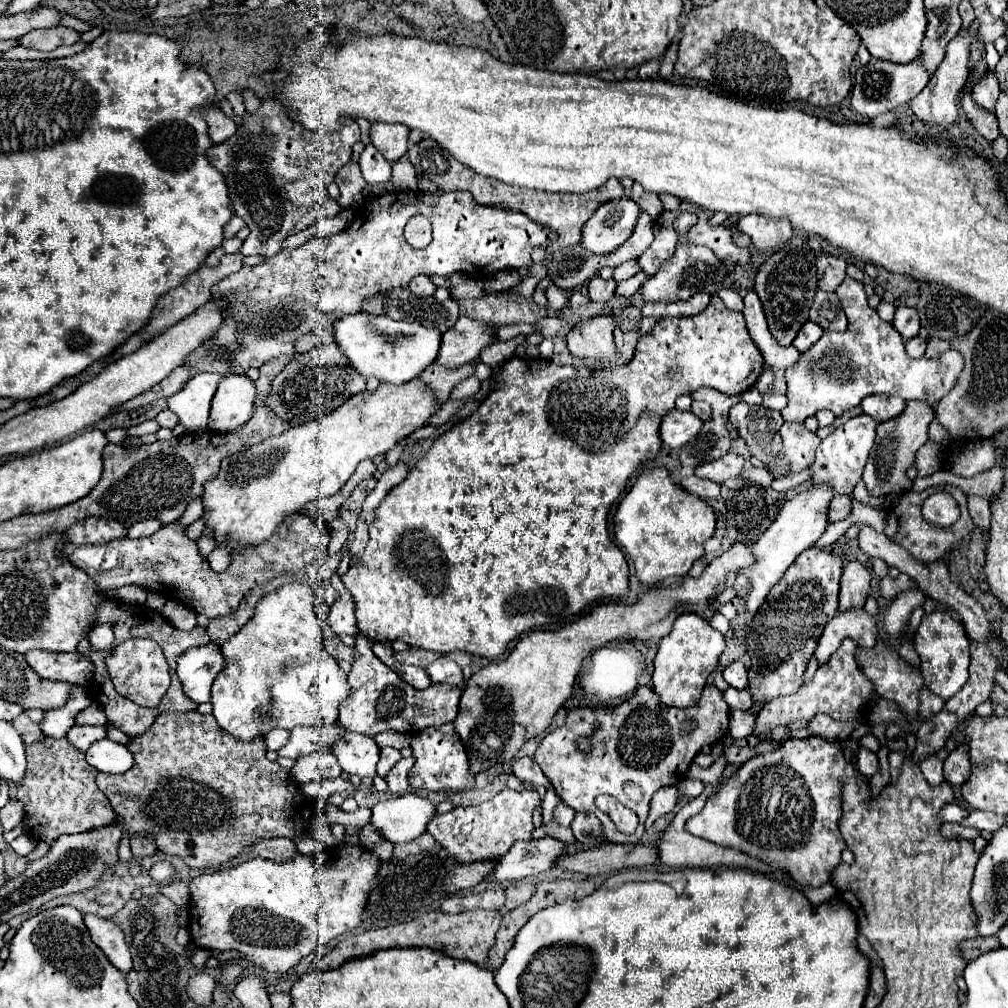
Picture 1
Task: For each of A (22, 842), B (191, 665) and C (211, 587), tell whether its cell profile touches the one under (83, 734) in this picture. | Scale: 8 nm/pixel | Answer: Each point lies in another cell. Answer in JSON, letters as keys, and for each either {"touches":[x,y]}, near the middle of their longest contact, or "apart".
{"A":"apart","B":"apart","C":"apart"}

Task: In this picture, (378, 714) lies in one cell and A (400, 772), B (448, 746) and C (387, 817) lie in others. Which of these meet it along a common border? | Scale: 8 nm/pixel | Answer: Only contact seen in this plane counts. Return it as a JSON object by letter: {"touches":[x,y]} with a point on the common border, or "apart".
{"A":"apart","B":{"touches":[432,725]},"C":"apart"}

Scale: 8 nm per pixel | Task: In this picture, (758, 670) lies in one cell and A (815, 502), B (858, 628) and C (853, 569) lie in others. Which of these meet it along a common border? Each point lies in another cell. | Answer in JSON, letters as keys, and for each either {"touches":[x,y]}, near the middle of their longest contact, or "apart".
{"A":{"touches":[778,581]},"B":{"touches":[822,633]},"C":{"touches":[839,587]}}

